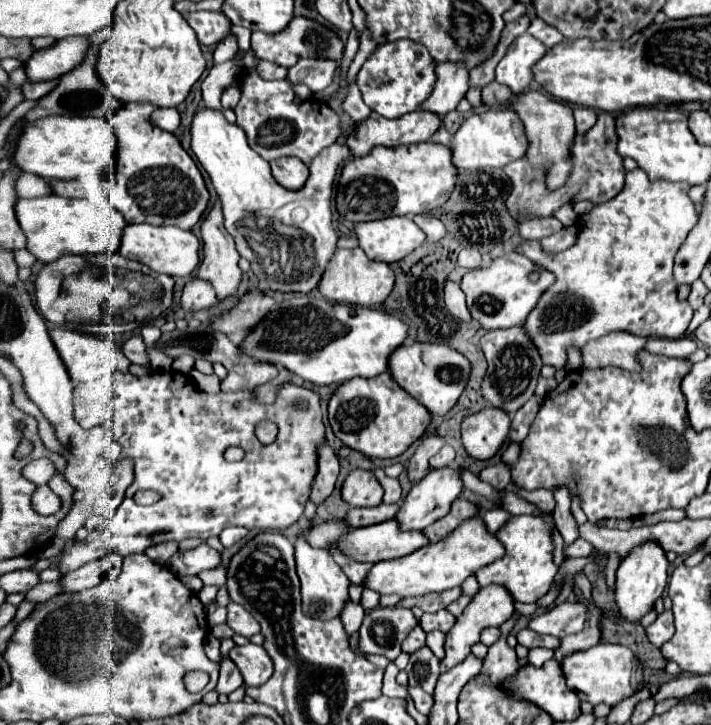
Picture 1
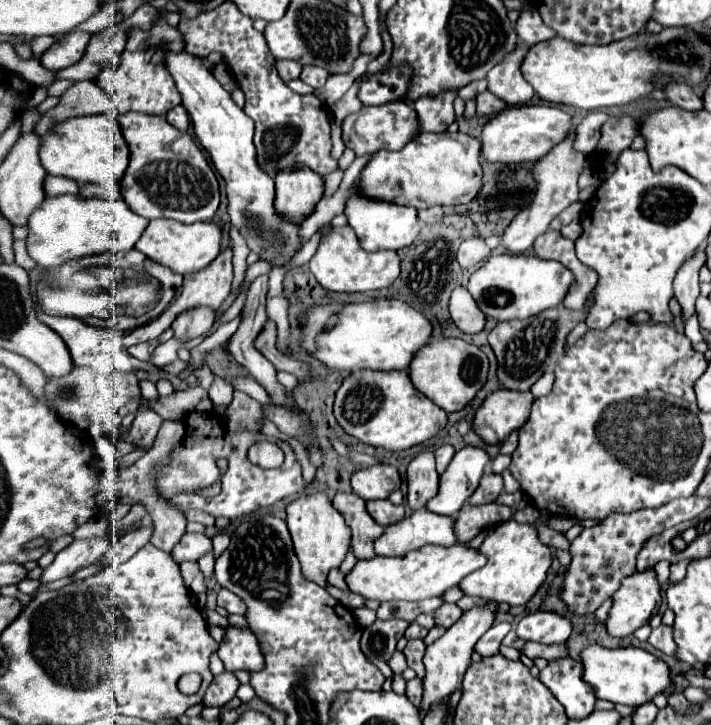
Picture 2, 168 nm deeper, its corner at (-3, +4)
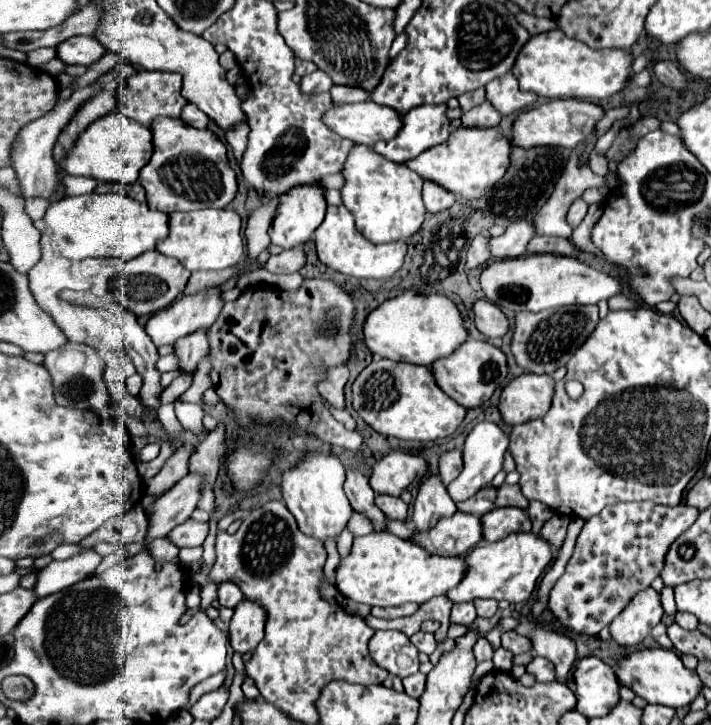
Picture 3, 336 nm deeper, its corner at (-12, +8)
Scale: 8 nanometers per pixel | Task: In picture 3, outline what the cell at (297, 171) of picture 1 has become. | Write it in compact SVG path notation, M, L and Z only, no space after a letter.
M316 183L308 187L294 187L276 209L270 227L270 239L282 249L292 249L310 241L312 233L320 227L326 213L324 189Z

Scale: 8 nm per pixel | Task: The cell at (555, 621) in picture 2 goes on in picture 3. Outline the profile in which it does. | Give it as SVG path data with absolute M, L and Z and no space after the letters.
M522 619L522 623L518 623L514 631L532 639L534 653L550 659L556 667L556 681L566 685L568 675L572 673L574 663L576 663L574 641L562 631L552 631L544 625L528 623L526 619Z

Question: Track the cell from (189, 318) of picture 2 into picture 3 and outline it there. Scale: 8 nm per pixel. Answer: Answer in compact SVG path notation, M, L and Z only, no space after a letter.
M196 331L196 335L188 335L188 339L180 339L174 345L174 355L178 357L180 375L196 375L200 359L208 353L208 337L206 331Z

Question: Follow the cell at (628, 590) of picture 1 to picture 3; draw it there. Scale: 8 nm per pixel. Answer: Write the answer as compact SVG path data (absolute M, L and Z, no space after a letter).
M648 587L632 599L632 603L614 619L610 625L610 635L620 645L638 645L642 643L654 625L660 623L664 609L660 605L660 595Z

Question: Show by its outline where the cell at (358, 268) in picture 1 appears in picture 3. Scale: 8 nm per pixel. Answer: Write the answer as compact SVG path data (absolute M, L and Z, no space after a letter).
M328 205L326 219L316 229L314 235L316 235L314 241L316 241L316 251L318 251L320 261L344 275L352 275L358 279L388 279L402 267L404 257L406 257L406 243L404 241L392 241L392 243L382 243L382 245L370 243L356 229L354 219L344 205L338 205L338 207Z

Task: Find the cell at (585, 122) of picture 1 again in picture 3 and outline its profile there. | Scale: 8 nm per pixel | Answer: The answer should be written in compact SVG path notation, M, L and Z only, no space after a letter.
M582 145L576 147L570 155L570 161L564 169L564 175L556 183L554 193L544 203L544 207L534 215L534 233L536 235L556 235L570 237L572 227L566 223L568 207L584 193L588 187L605 186L602 177L596 177L588 165L578 163L578 155L582 153Z

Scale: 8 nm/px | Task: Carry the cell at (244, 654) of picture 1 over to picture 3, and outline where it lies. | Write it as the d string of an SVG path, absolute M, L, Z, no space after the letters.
M244 599L234 607L234 617L230 621L230 645L238 653L254 651L264 637L266 611L260 603Z

